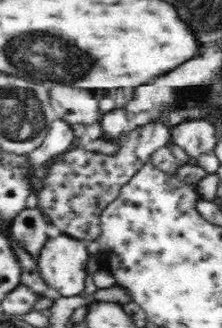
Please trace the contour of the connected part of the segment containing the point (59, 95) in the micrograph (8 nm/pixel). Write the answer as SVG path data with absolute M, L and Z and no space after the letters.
M58 84L49 87L51 105L60 120L70 125L96 123L104 113L98 99L90 91L75 85Z

